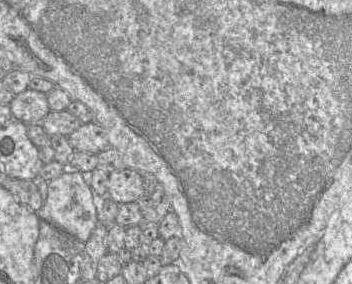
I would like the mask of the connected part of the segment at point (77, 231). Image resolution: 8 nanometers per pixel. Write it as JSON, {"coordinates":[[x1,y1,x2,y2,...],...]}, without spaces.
{"coordinates":[[64,172,48,182,47,200,37,214,41,220,86,243,98,224,97,197,99,196,95,196,94,199,87,175,81,172]]}

